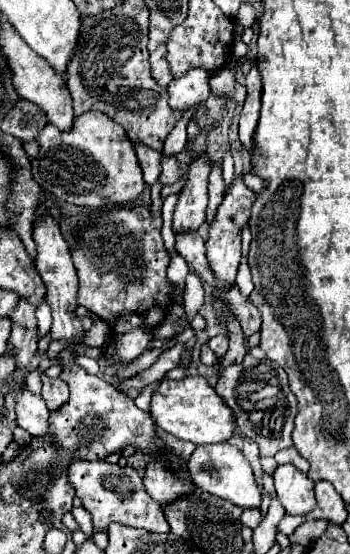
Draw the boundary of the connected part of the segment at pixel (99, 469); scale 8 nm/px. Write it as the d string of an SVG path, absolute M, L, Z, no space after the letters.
M72 458L68 466L68 480L76 490L76 496L82 500L82 506L92 514L94 532L108 532L110 522L120 522L134 528L144 528L148 532L170 532L168 520L164 518L162 508L146 494L142 476L132 466L118 466L100 462L88 462L82 458Z

